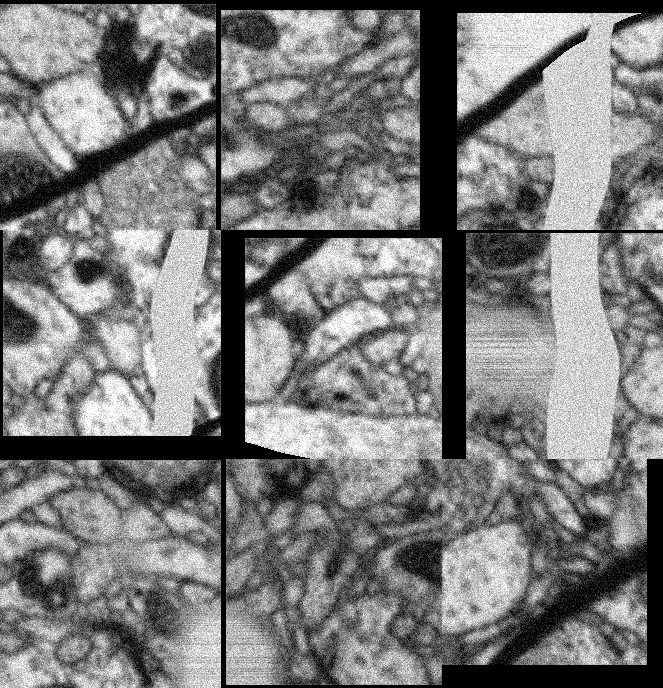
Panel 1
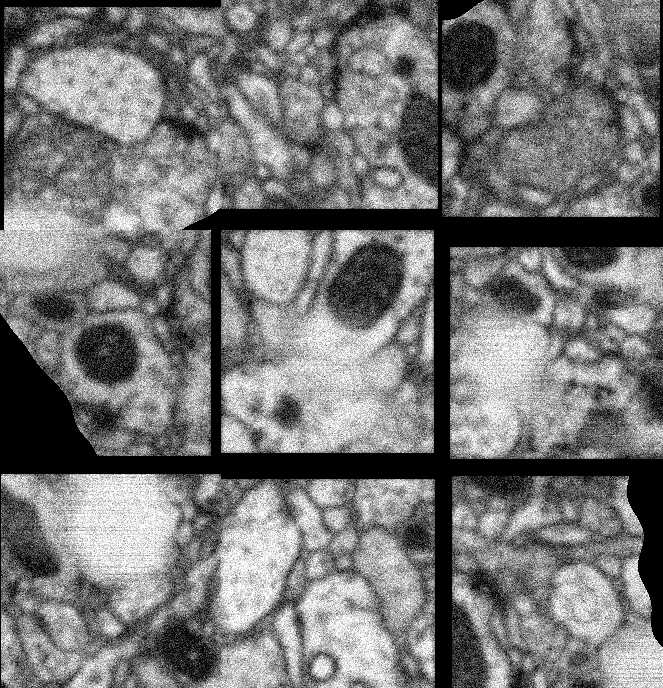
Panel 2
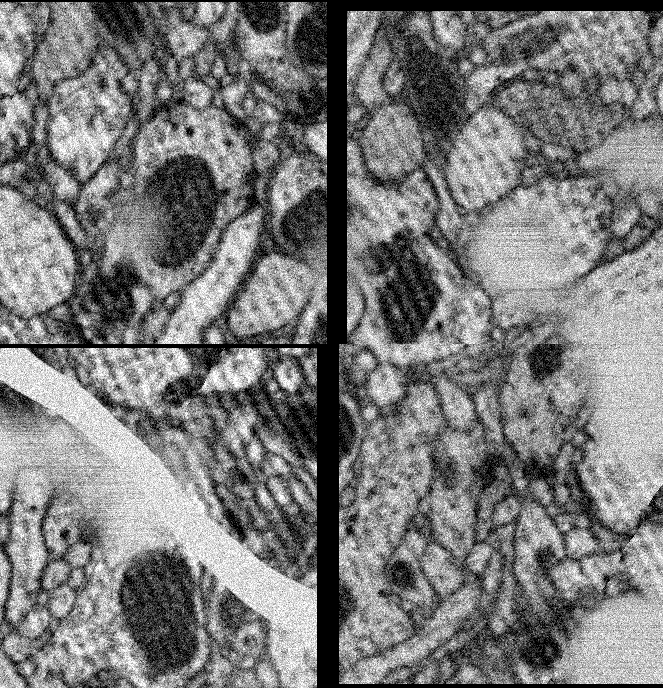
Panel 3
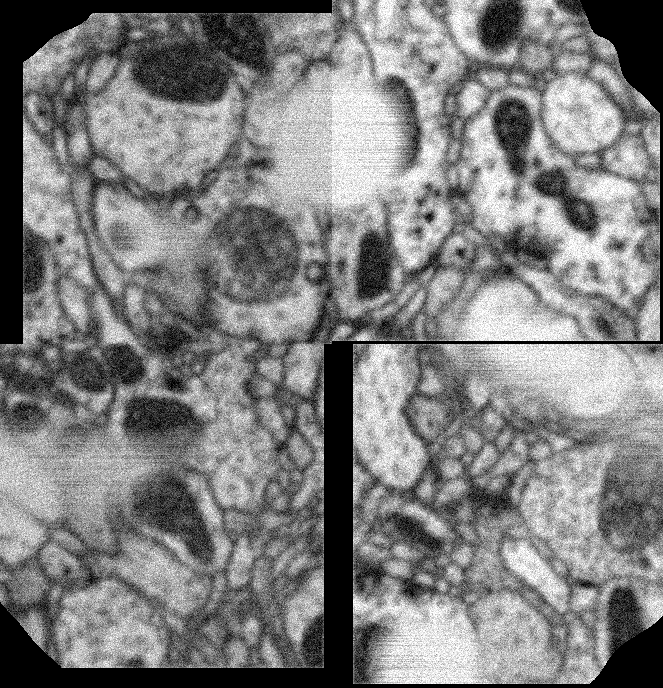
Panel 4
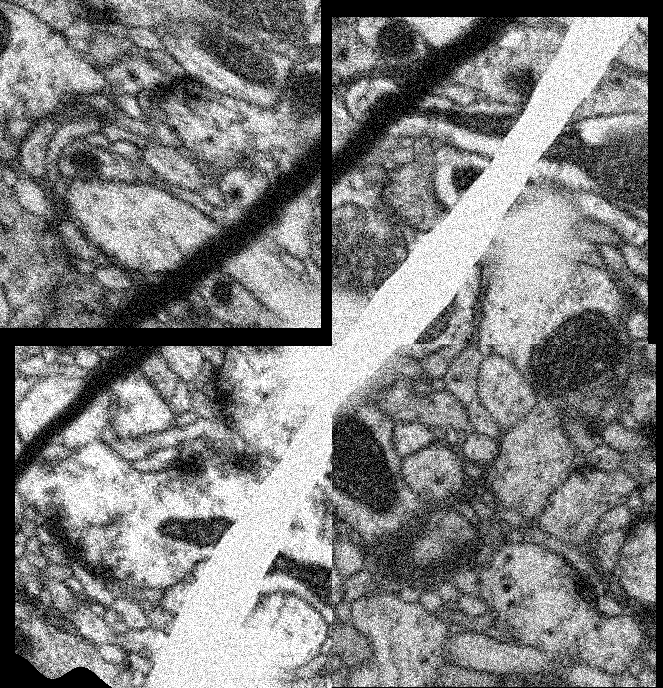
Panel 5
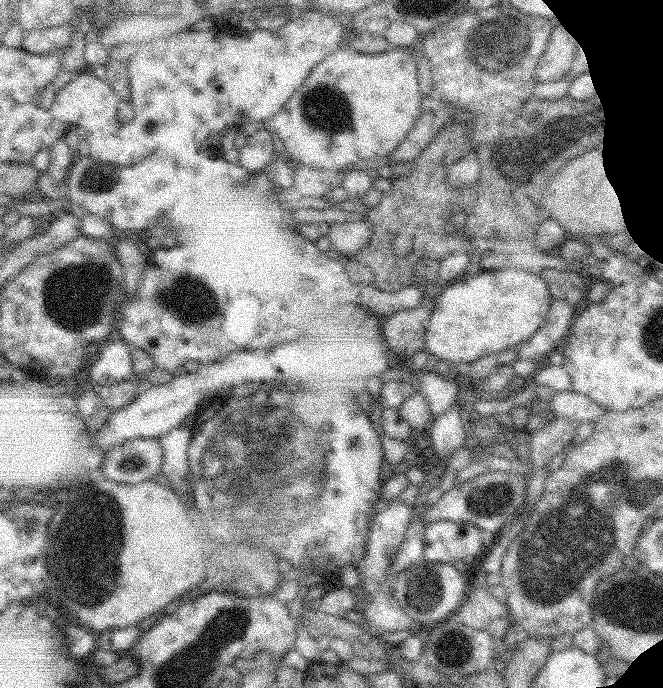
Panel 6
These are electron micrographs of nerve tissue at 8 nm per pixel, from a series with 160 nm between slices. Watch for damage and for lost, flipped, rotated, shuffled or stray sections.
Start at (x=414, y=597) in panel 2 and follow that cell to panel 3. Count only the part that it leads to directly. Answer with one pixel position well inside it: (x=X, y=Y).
(x=68, y=50)

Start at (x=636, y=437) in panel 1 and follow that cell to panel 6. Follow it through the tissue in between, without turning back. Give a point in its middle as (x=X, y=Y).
(x=569, y=679)

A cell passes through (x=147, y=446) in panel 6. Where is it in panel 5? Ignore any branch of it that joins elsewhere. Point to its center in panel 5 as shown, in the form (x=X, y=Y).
(x=503, y=388)

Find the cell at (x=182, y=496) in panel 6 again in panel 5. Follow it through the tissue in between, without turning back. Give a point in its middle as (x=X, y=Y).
(x=462, y=377)

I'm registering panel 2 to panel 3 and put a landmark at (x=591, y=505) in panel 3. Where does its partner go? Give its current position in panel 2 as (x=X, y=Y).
(x=177, y=511)

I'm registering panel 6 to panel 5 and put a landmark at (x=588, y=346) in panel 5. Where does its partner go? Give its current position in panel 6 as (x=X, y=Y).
(x=75, y=551)

